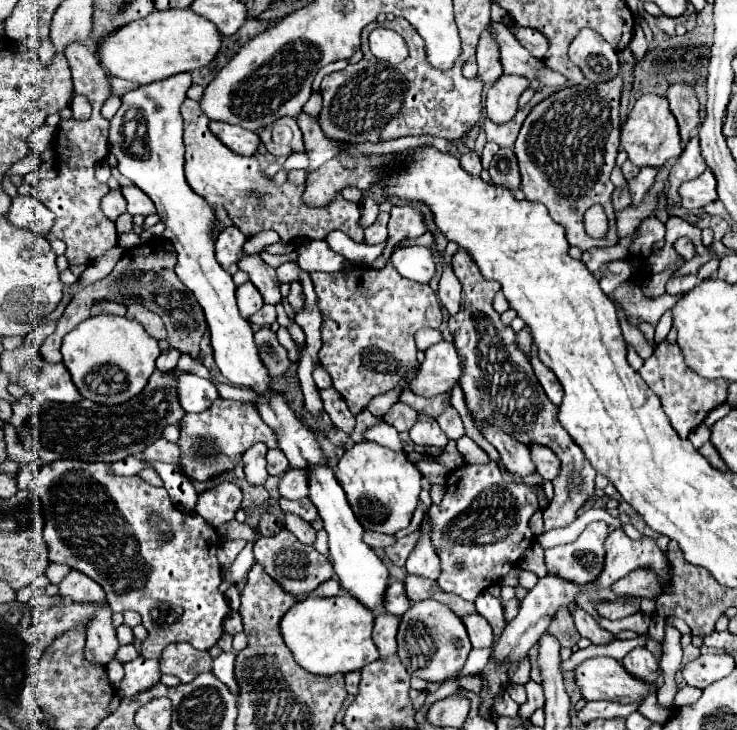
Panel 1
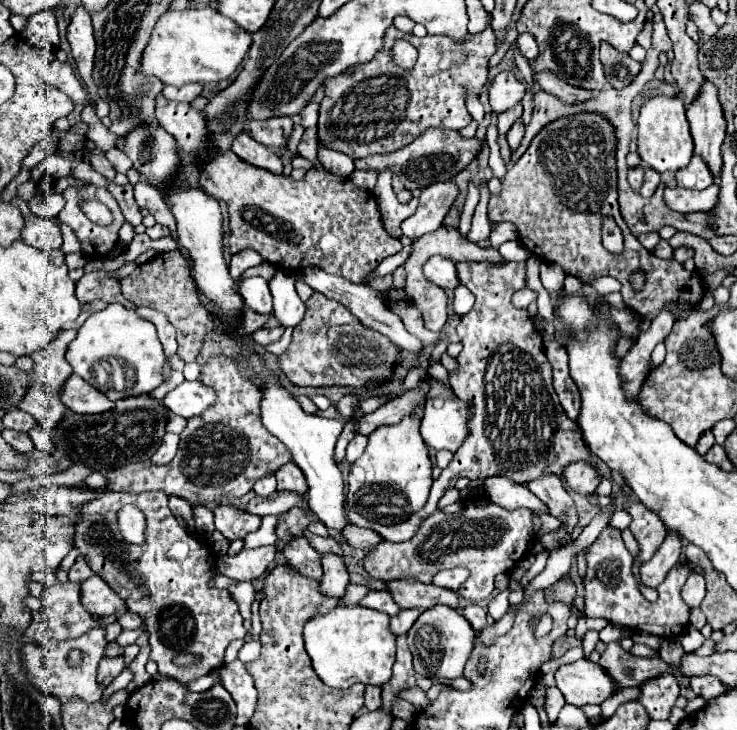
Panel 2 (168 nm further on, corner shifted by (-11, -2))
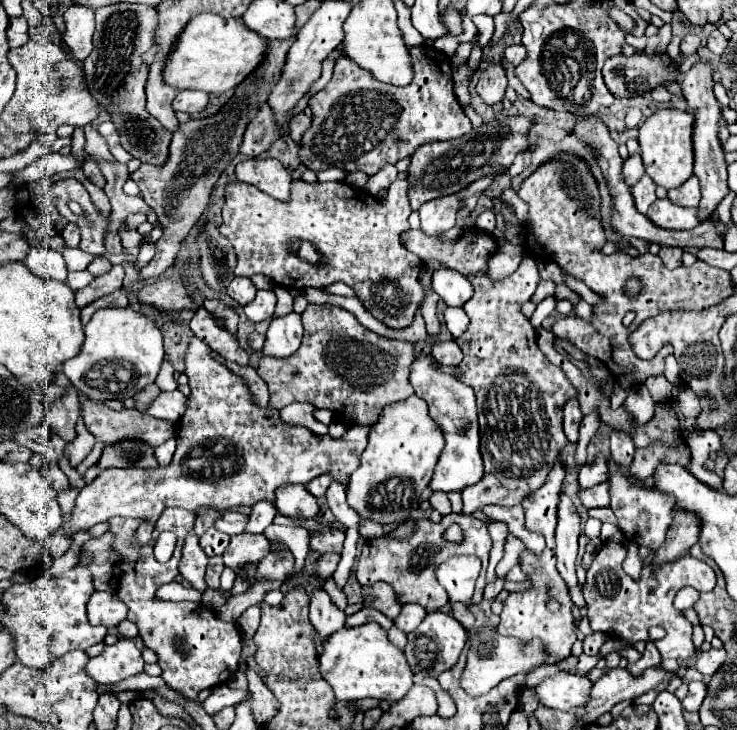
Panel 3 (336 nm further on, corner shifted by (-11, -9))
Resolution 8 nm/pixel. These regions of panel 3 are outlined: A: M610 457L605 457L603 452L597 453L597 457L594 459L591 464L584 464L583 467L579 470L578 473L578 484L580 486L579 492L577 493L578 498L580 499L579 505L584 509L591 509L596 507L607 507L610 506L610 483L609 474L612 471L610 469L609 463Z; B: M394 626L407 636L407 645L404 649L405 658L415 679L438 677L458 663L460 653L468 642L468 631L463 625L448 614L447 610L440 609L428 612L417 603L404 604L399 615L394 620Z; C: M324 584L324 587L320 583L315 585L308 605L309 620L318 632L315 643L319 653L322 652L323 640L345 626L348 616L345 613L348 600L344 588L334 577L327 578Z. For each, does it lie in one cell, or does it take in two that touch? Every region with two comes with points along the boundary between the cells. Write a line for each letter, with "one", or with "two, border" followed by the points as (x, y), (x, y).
A: two, border (607, 482), (601, 481), (592, 486), (580, 488)
B: two, border (428, 612), (415, 628), (406, 634)
C: two, border (323, 588), (330, 598), (344, 610)

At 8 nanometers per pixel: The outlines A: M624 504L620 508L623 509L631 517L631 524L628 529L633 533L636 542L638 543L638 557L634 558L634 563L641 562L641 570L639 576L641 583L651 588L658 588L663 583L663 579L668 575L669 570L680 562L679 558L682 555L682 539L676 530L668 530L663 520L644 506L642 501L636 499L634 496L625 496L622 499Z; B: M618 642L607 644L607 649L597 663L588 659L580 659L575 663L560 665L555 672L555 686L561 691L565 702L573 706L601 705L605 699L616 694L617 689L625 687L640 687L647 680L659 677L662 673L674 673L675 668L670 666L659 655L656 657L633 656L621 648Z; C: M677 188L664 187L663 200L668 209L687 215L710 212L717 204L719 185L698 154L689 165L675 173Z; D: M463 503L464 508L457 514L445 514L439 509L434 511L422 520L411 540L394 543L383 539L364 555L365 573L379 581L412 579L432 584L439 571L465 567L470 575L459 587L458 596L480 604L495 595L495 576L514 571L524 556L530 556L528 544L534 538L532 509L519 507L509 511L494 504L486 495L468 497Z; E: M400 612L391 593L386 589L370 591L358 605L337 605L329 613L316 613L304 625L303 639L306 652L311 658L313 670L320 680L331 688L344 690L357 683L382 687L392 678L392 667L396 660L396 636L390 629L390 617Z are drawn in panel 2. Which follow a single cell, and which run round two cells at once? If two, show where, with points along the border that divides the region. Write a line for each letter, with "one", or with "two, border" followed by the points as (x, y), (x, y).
A: two, border (668, 530), (651, 557), (642, 563)
B: two, border (598, 662), (608, 675), (617, 688)
C: two, border (714, 183), (703, 189), (677, 187)
D: one
E: two, border (357, 605), (383, 611), (390, 616)

